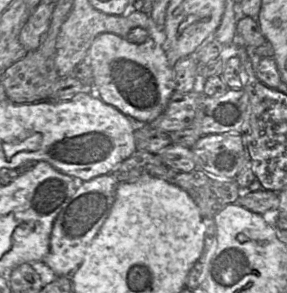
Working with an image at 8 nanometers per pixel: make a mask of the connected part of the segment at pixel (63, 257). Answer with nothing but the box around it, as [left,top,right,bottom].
[43,174,119,277]

